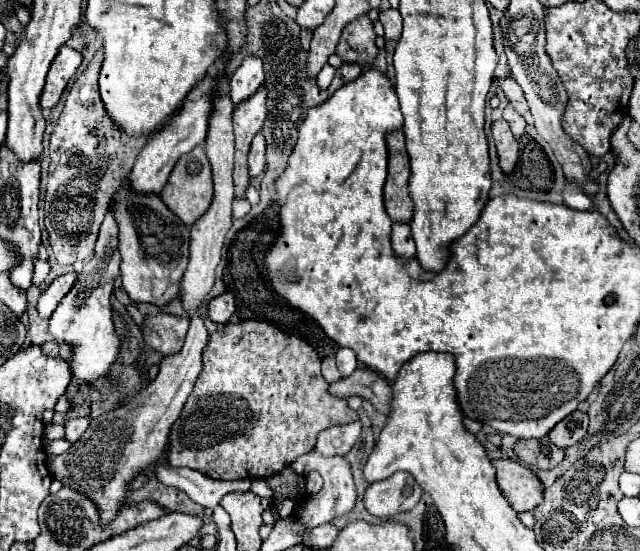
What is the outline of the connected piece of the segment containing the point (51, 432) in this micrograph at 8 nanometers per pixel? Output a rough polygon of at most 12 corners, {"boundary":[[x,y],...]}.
{"boundary":[[57,424],[45,426],[43,446],[51,440],[65,438],[65,426]]}

